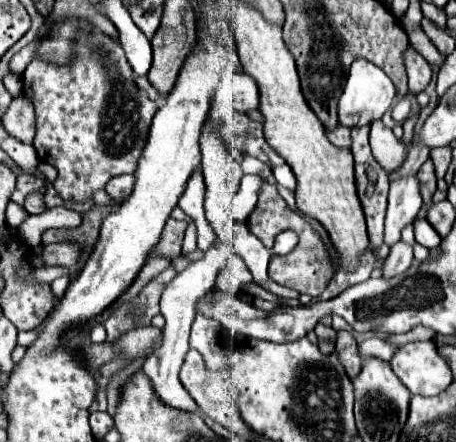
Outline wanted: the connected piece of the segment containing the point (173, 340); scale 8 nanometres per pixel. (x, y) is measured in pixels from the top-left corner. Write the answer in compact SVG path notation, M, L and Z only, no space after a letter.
M218 242L216 246L212 246L210 250L206 250L204 258L198 262L192 262L186 270L182 270L180 274L176 274L176 278L166 286L166 290L162 292L162 300L160 300L160 312L166 318L166 326L164 326L164 344L158 348L158 352L152 352L152 356L146 358L144 362L144 372L150 376L150 380L154 382L156 394L160 396L160 400L164 400L164 404L170 404L172 408L180 408L180 410L196 410L196 402L190 398L190 394L184 390L178 374L180 368L184 364L184 354L188 352L188 336L190 336L190 326L194 322L196 316L196 300L200 296L204 296L216 280L216 274L220 268L224 268L228 254L232 252L232 248L224 242Z

